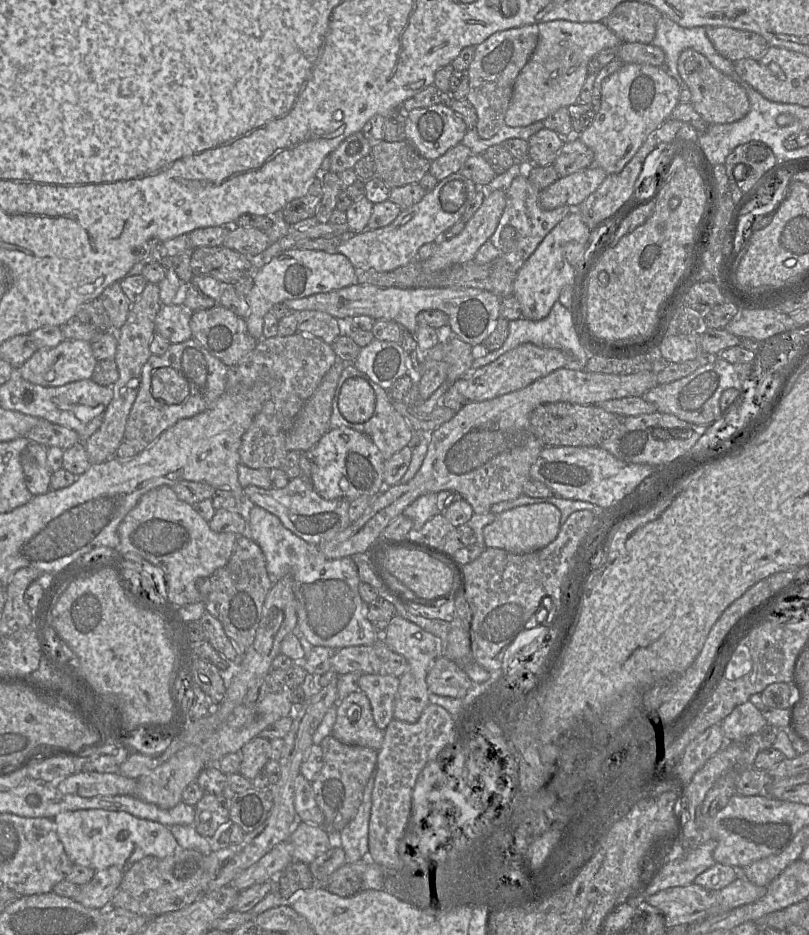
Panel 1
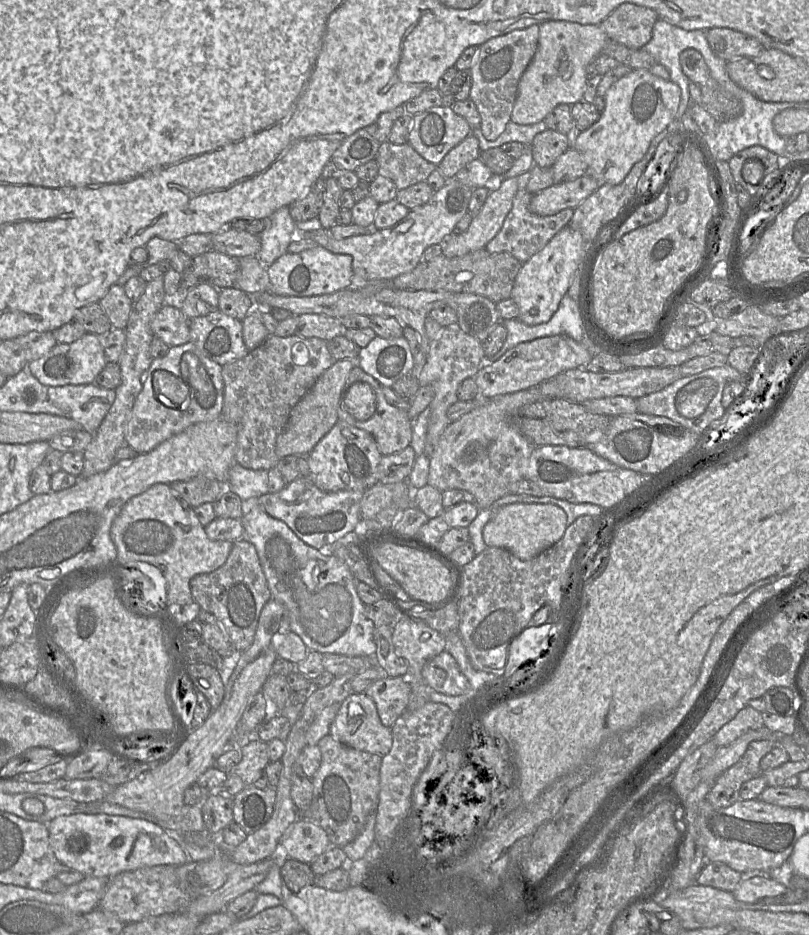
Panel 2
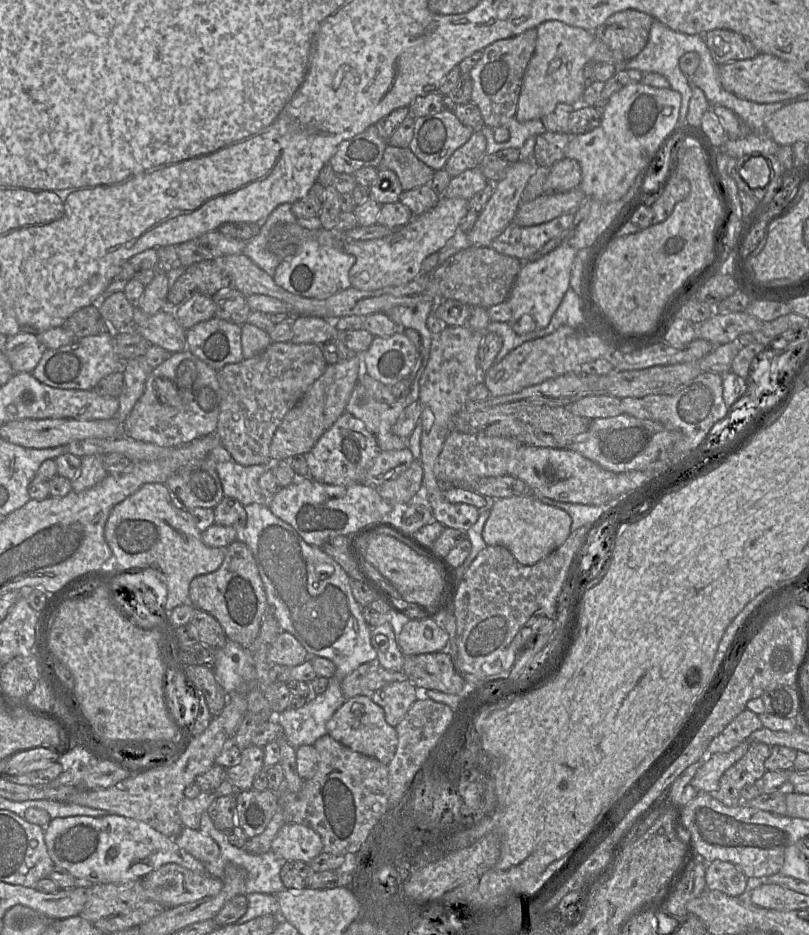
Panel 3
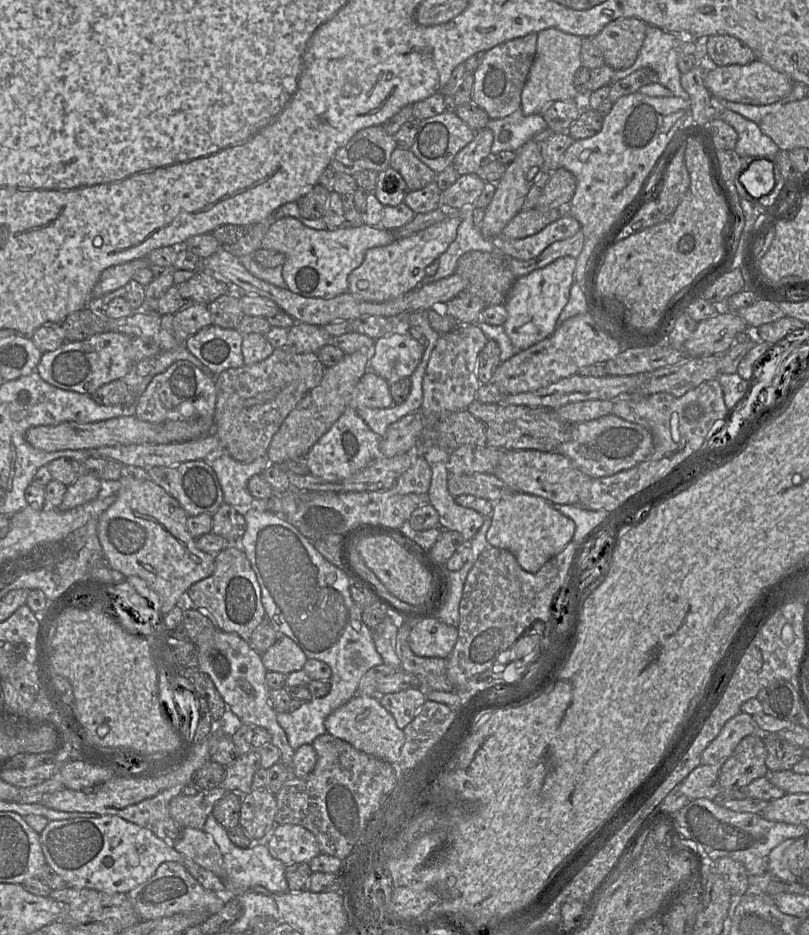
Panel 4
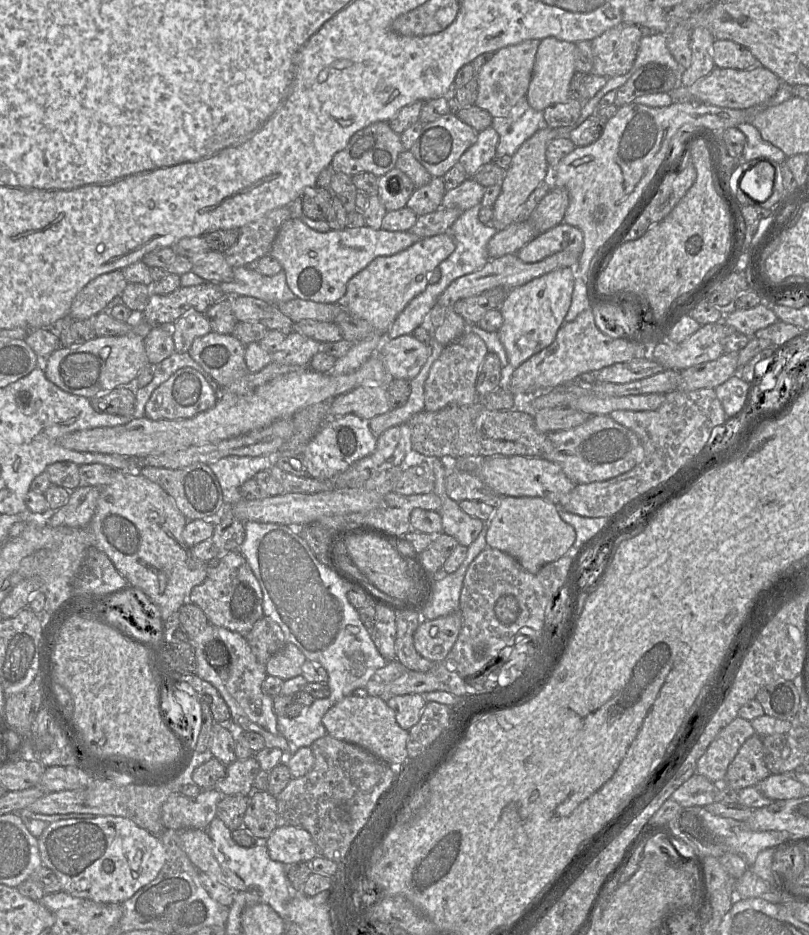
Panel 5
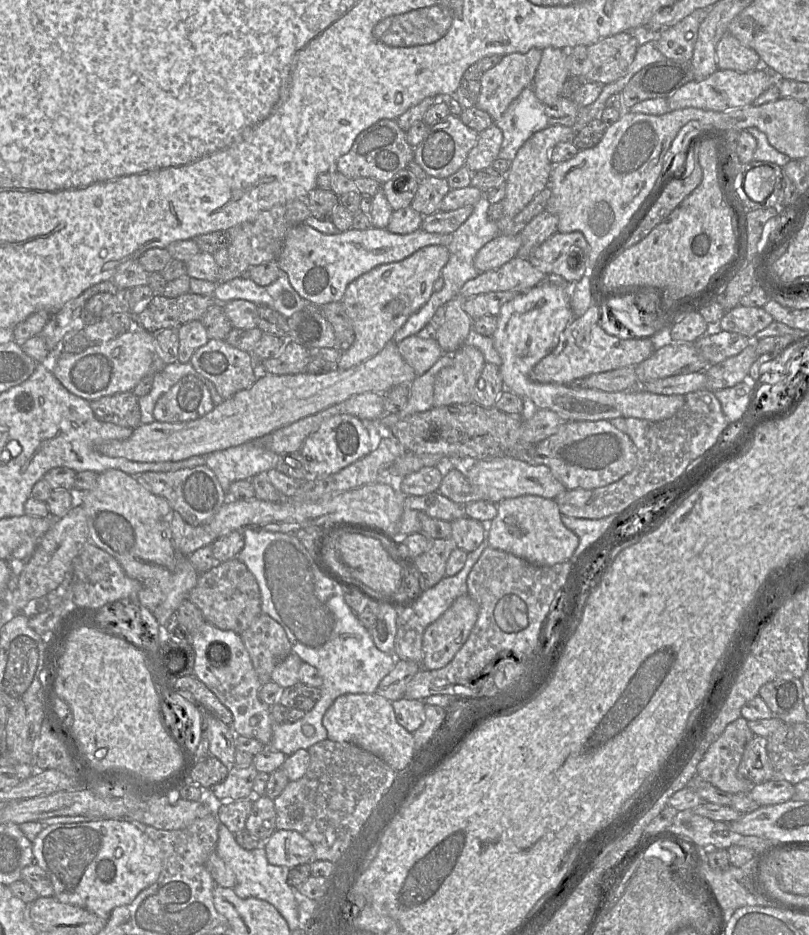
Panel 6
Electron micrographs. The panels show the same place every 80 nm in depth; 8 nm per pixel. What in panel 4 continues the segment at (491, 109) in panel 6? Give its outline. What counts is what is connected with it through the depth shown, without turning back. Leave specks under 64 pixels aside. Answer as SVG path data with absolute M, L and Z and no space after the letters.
M531 33L523 37L515 38L498 44L486 51L479 67L472 74L474 86L471 102L482 108L490 119L501 119L511 115L521 108L521 93L525 86L530 68L533 64L537 49L537 34Z

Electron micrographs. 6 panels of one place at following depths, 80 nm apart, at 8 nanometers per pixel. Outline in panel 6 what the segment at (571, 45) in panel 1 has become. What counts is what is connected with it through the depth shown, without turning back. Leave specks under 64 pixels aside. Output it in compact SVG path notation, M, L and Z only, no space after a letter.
M554 47L542 50L531 87L538 100L544 105L550 105L562 97L564 82L569 77L566 58L567 50Z

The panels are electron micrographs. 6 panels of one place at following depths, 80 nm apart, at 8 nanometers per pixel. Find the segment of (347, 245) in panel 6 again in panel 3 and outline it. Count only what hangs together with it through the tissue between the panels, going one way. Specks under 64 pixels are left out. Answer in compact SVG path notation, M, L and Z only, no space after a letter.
M296 223L277 225L271 240L296 244L298 252L280 262L272 276L274 282L290 293L313 299L326 299L349 288L349 271L356 258L343 250L345 239L345 232L339 229L306 229Z

